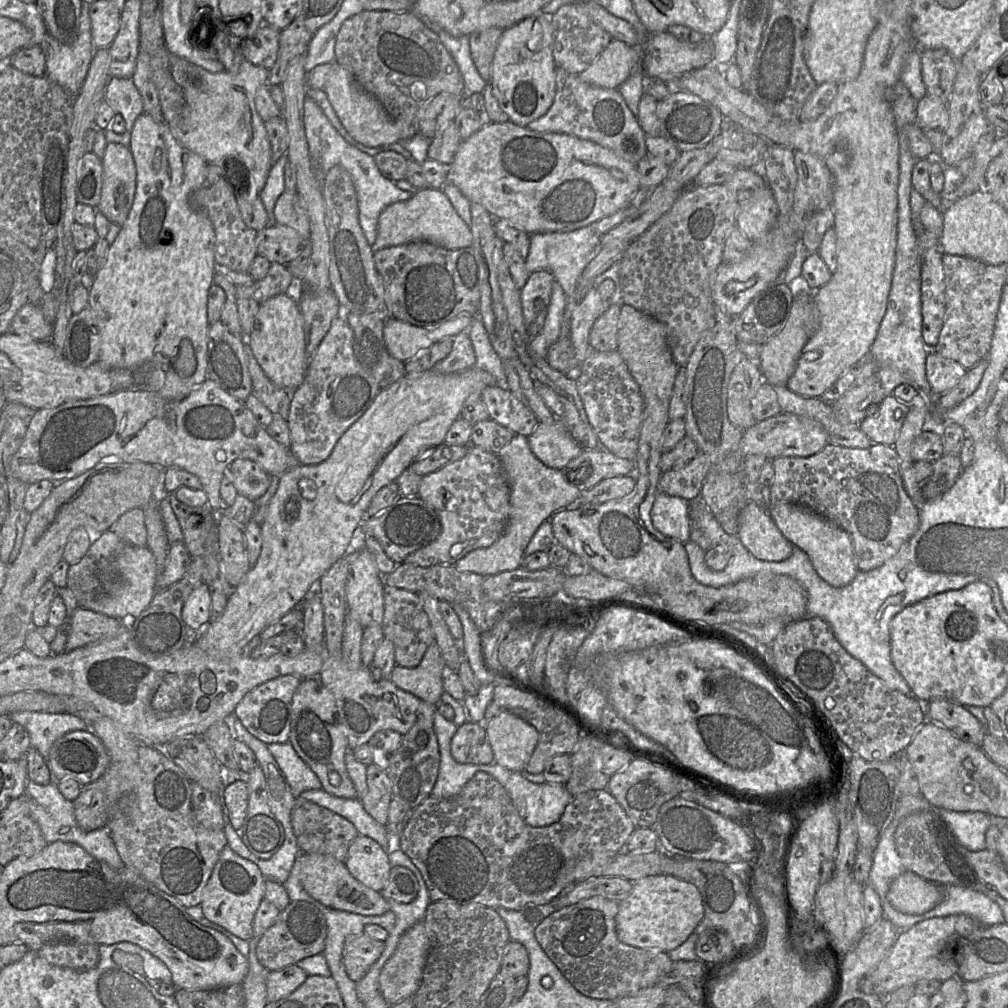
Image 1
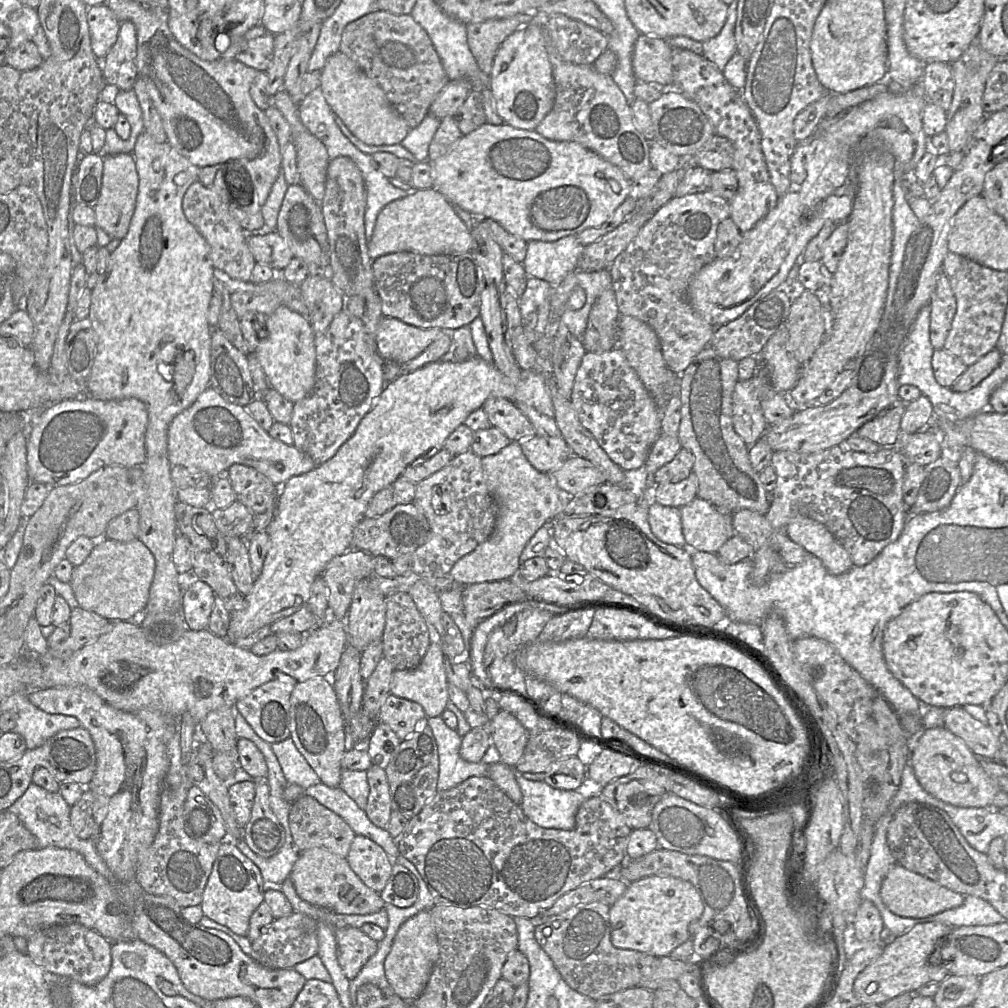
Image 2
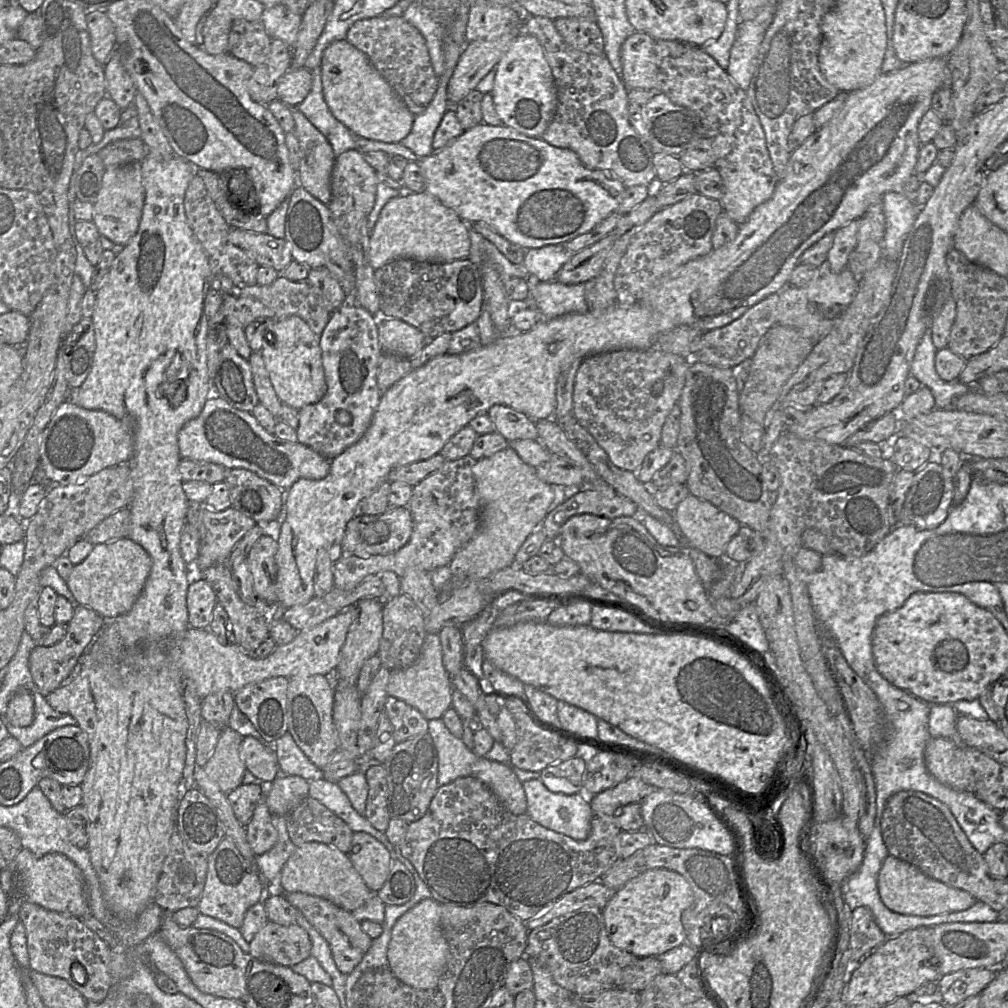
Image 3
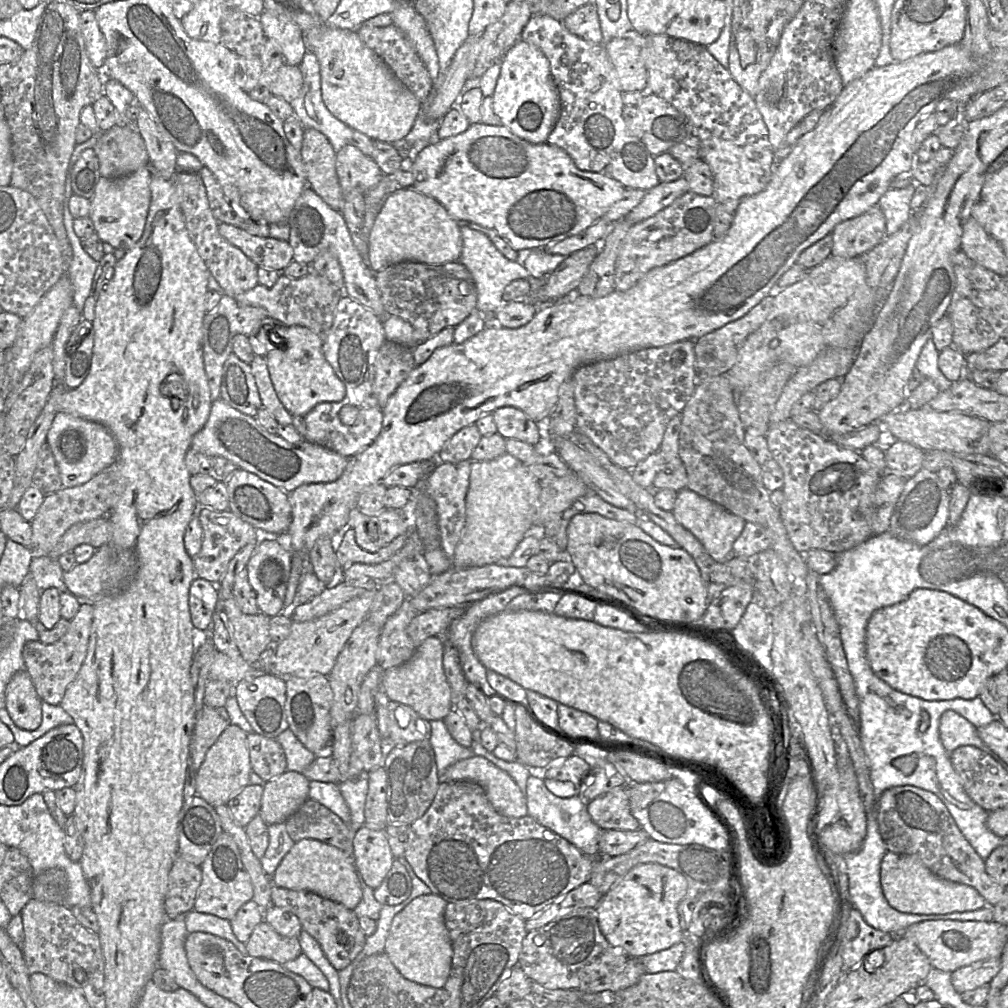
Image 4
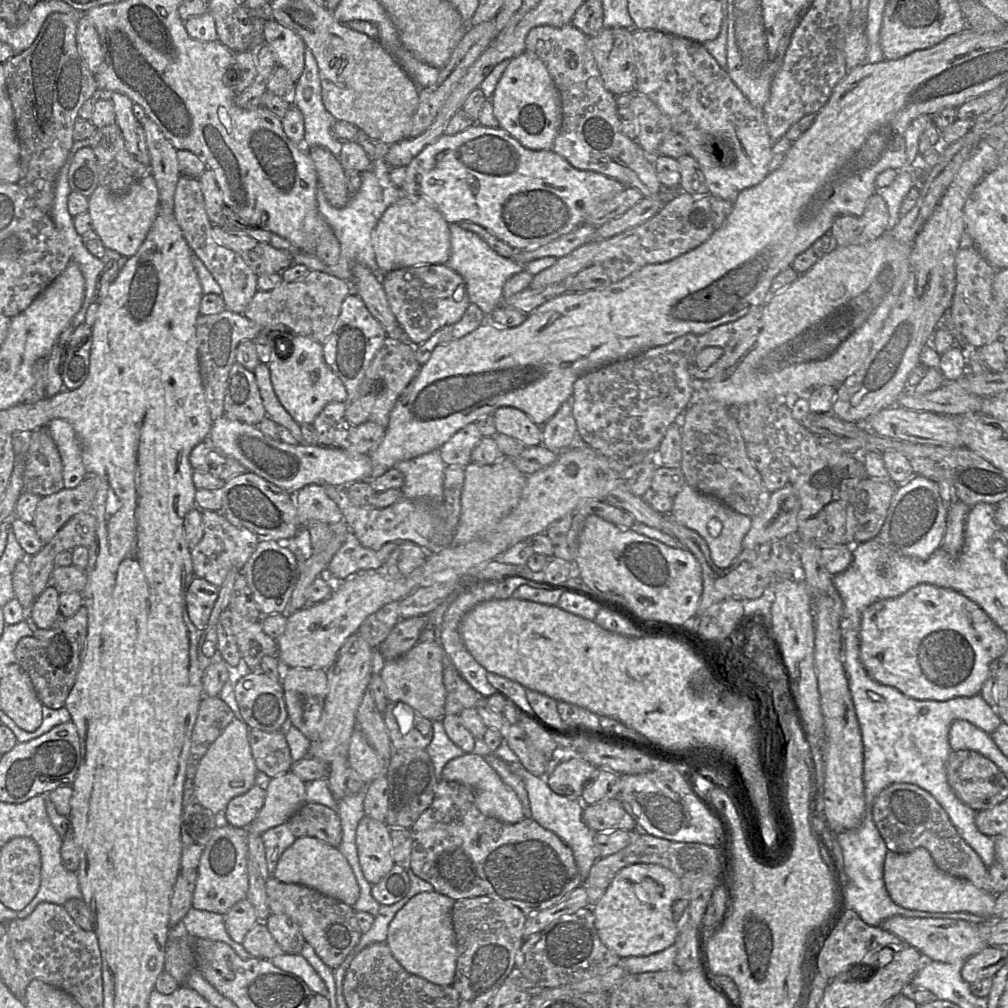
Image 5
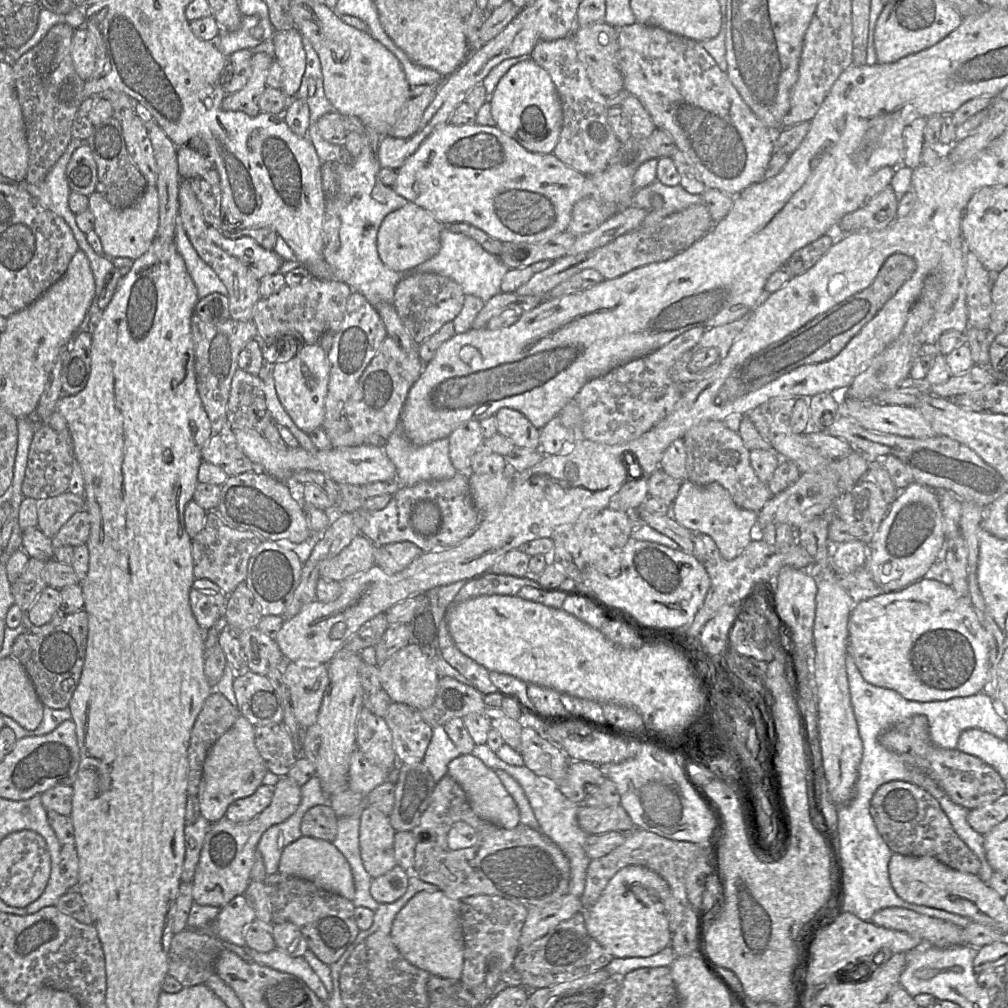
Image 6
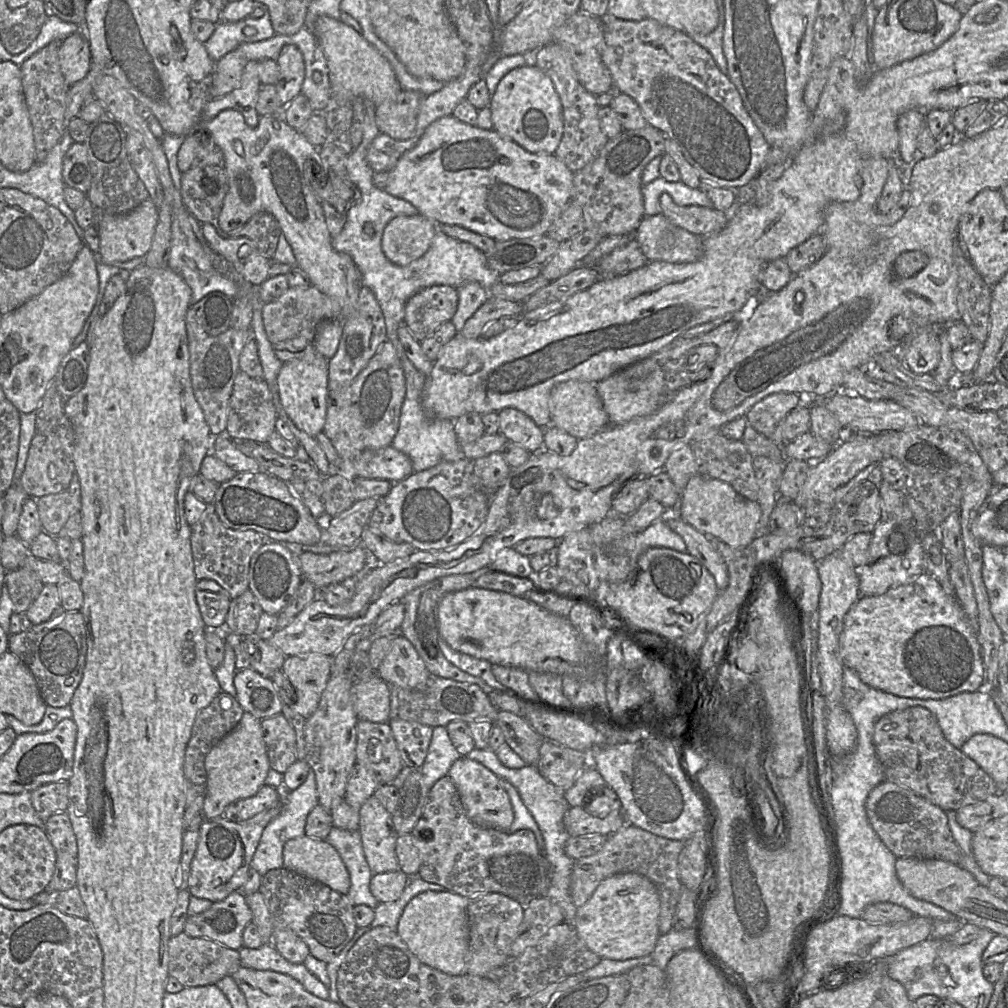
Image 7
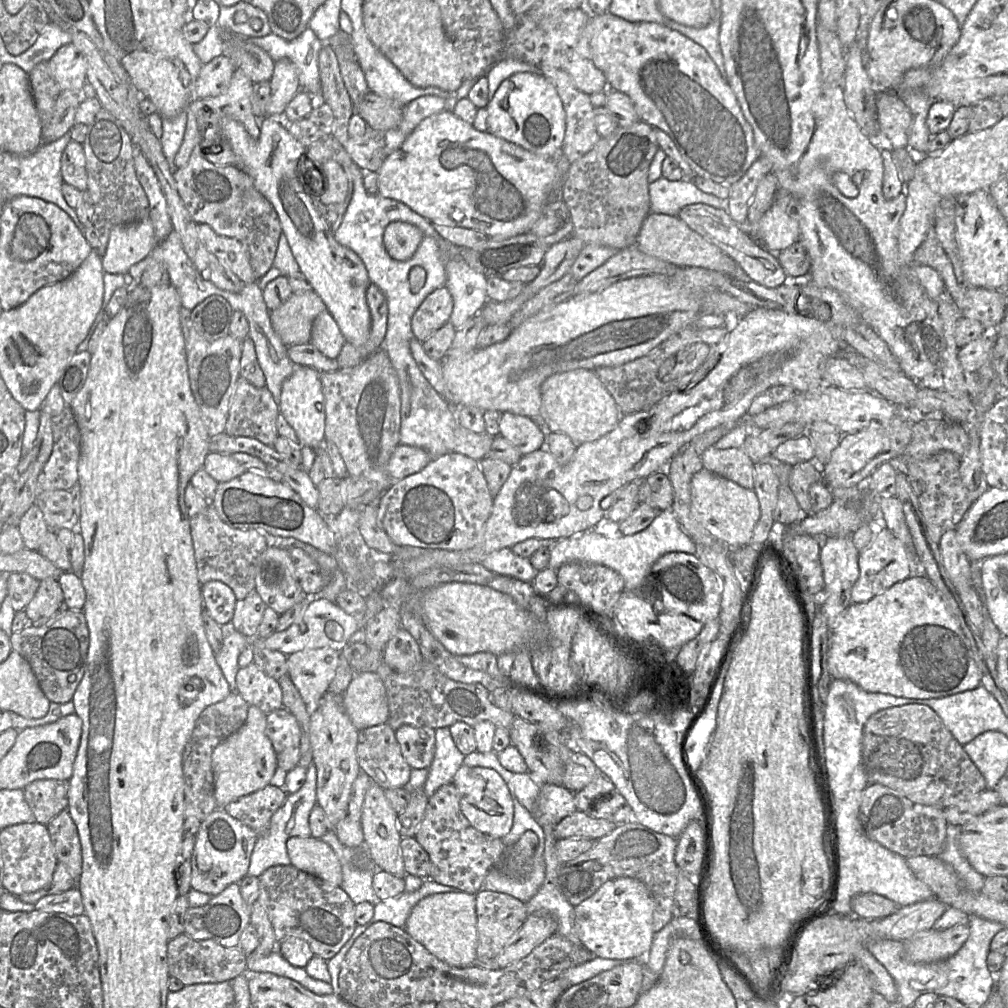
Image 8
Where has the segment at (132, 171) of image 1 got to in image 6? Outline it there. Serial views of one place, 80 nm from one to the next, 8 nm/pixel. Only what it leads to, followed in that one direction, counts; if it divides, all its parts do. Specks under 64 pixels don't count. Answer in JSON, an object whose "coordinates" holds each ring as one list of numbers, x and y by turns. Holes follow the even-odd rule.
{"coordinates":[[147,185,140,199,132,206,118,209,99,192,89,196,89,211,94,216,94,228,108,258,125,257,136,260,145,254,157,237,159,227,159,196,157,187]]}

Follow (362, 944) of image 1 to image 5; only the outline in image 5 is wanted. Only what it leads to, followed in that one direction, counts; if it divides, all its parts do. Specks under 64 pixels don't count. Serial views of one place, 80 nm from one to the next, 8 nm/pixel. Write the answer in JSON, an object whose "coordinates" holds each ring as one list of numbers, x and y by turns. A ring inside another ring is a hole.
{"coordinates":[[272,876,266,880,265,886,270,914,284,914,295,921,305,942,331,969,336,969,358,944,362,931,353,907,310,887,282,883]]}

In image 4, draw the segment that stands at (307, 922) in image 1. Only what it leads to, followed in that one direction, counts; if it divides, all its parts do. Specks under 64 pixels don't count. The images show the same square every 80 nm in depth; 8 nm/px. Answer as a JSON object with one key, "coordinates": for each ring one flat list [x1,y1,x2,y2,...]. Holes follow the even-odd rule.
{"coordinates":[[268,923,257,924,245,943,248,956,284,964,302,954,299,939,278,934]]}

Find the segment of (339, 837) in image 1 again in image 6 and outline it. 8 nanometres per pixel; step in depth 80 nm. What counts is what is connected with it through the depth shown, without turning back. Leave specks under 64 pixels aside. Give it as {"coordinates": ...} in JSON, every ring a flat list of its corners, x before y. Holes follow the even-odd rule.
{"coordinates":[[317,805,303,816,300,830,303,837,332,842,337,834,338,817,330,806]]}

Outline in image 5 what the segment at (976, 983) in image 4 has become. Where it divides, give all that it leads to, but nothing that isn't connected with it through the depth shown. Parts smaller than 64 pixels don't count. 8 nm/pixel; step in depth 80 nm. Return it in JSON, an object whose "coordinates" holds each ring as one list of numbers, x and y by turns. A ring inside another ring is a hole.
{"coordinates":[[986,946,965,961,961,969,961,976,969,984,993,977,1005,964,1006,959,1007,948]]}

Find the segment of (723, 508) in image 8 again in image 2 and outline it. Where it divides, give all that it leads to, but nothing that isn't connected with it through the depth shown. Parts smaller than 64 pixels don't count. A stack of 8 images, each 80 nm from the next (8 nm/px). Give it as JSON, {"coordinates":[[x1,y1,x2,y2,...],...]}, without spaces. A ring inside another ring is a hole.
{"coordinates":[[699,497,680,508,680,512,685,542,697,551,717,553,735,534,733,515,720,513]]}

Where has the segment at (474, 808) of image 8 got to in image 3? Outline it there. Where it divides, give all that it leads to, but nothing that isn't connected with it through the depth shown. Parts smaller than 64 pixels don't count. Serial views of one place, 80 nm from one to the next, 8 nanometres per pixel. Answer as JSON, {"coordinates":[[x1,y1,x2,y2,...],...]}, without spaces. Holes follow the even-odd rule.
{"coordinates":[[478,758,472,766,470,776,484,783,510,813,514,815,526,813,527,803,523,786,510,763]]}

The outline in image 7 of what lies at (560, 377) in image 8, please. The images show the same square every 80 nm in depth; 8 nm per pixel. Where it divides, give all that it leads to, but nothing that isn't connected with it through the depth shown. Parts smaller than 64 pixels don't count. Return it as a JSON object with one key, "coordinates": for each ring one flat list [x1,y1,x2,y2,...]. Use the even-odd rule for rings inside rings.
{"coordinates":[[569,380,555,386,550,395,551,424,578,440,590,437,610,426,610,420,597,392,596,383]]}

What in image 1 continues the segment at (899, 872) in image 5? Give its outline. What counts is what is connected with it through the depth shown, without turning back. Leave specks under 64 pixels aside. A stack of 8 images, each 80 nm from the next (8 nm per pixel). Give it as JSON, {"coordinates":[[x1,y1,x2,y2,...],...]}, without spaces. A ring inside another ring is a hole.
{"coordinates":[[906,871,890,883,887,900,902,913,924,914,943,900,943,888,913,872]]}

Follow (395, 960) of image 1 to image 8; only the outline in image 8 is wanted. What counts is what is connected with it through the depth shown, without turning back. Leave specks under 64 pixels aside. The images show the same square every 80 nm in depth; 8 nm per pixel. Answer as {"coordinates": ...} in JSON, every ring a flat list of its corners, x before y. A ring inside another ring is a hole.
{"coordinates":[[447,892,424,897,412,909,404,928,414,940,450,966,465,968,476,961,478,933,475,894]]}

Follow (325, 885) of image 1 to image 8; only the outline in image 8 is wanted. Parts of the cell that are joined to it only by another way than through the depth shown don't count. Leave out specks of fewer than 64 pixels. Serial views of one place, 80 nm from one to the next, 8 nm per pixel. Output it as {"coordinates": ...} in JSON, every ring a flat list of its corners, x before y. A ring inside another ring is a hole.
{"coordinates":[[292,837,288,839,286,849,292,866,341,887,342,868,329,845,313,837]]}

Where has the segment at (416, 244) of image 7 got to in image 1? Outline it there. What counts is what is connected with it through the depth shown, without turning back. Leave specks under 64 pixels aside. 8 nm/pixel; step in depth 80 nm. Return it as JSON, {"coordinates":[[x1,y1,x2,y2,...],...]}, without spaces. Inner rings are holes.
{"coordinates":[[441,188,418,189,410,199,384,208,378,218,377,237,372,250,375,252,415,241,429,242,446,249,460,249,472,245,470,227,457,214]]}

